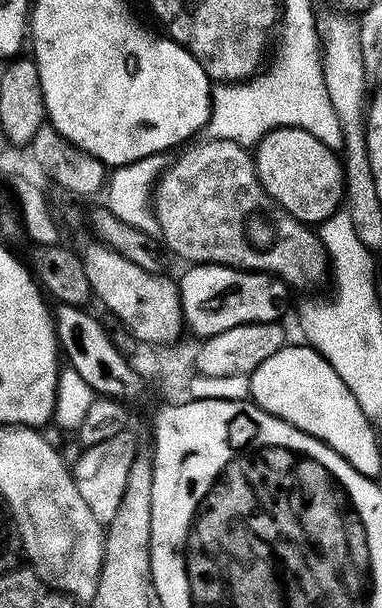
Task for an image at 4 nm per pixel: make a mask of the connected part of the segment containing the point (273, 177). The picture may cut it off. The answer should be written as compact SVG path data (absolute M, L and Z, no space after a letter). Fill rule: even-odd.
M299 127L270 131L256 145L253 157L260 185L264 185L267 193L300 222L320 225L343 206L346 178L339 152L324 145L324 141L312 133Z

